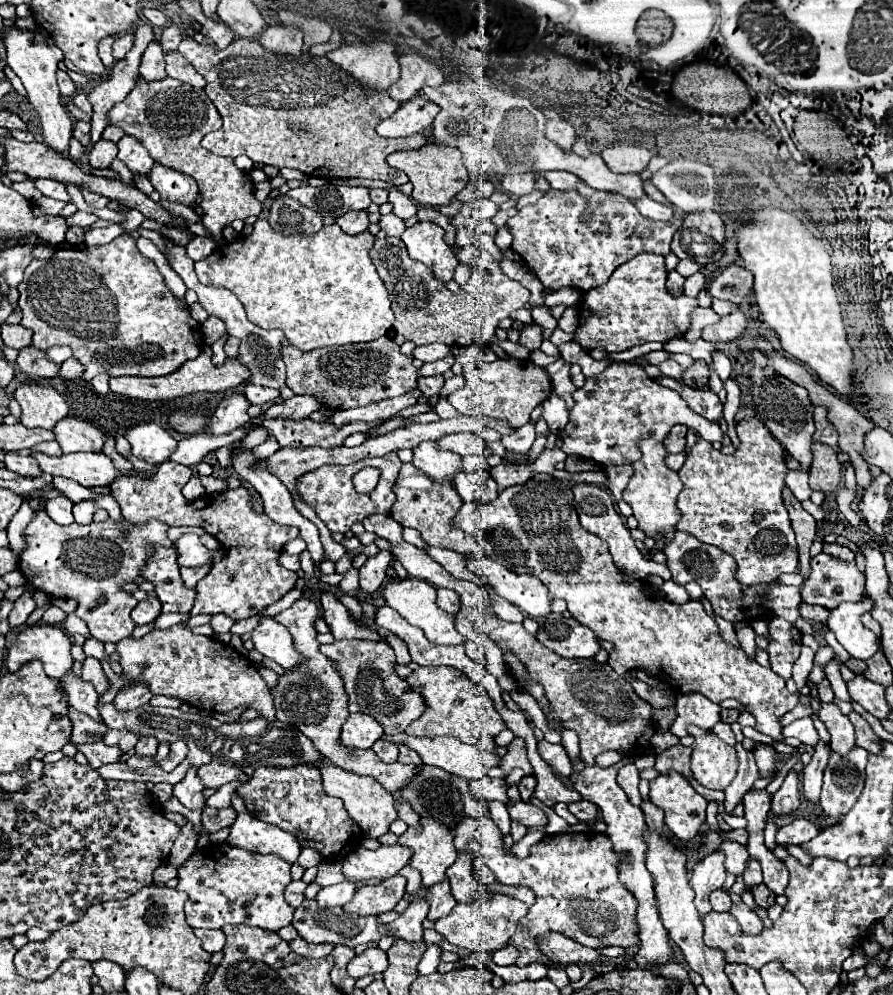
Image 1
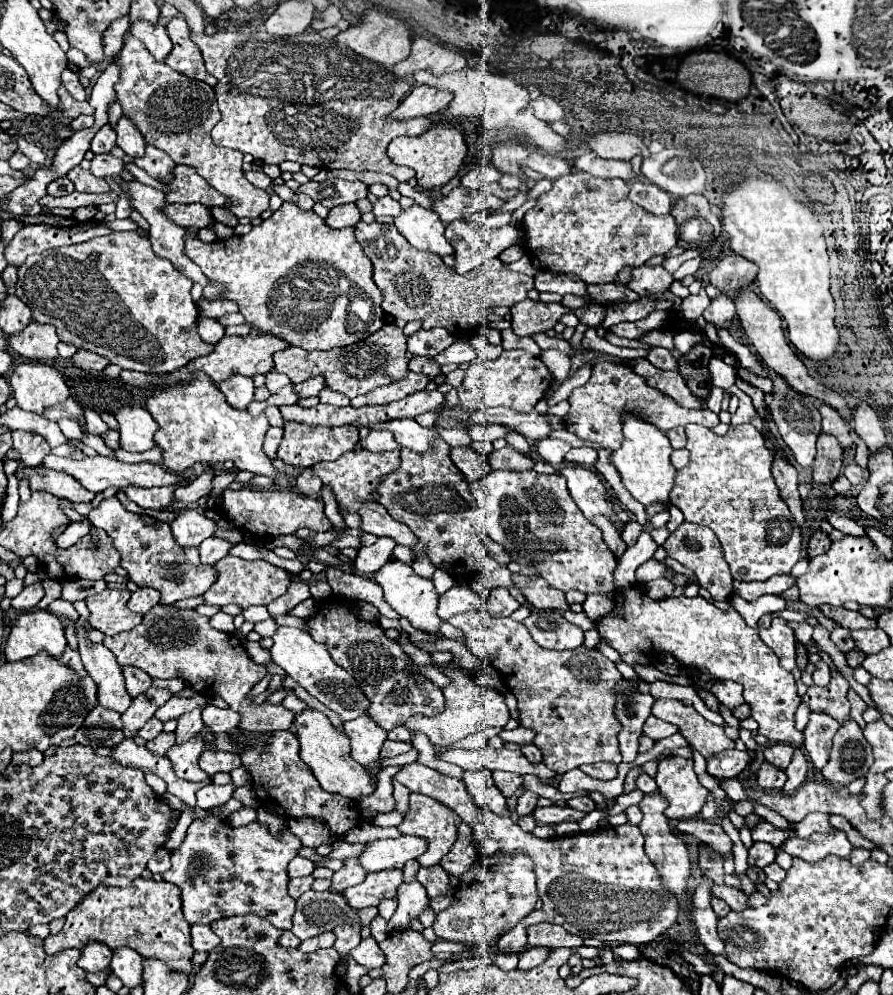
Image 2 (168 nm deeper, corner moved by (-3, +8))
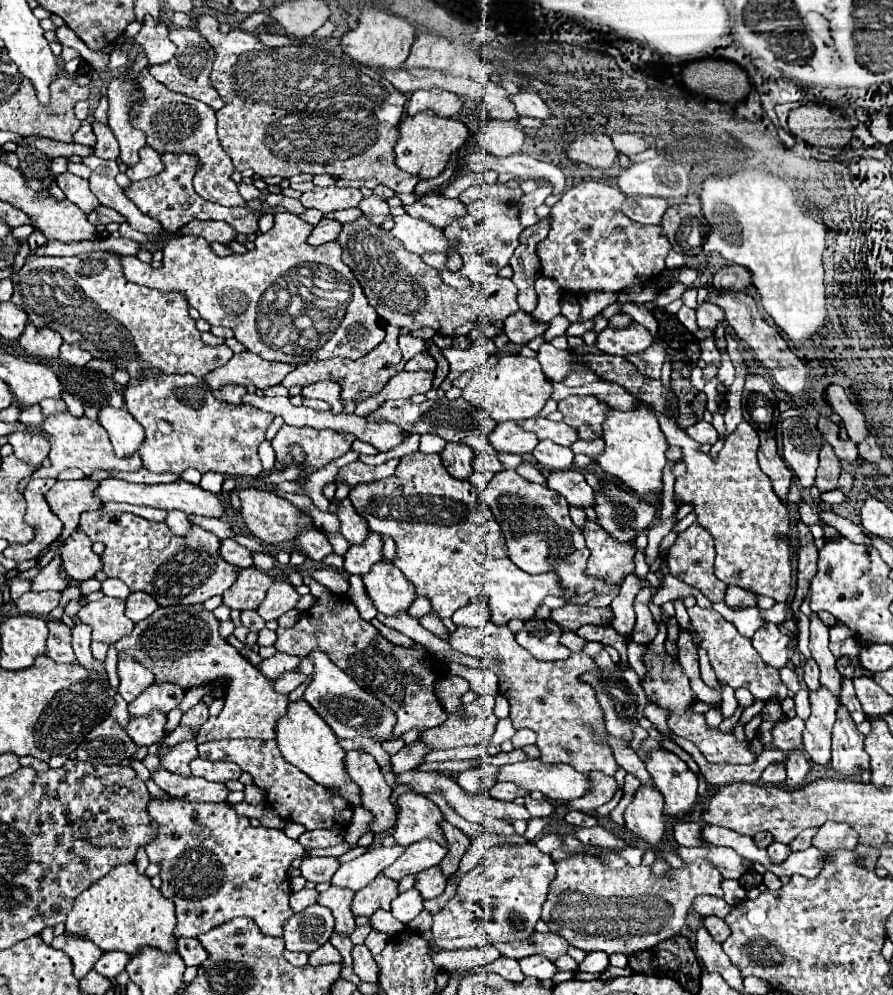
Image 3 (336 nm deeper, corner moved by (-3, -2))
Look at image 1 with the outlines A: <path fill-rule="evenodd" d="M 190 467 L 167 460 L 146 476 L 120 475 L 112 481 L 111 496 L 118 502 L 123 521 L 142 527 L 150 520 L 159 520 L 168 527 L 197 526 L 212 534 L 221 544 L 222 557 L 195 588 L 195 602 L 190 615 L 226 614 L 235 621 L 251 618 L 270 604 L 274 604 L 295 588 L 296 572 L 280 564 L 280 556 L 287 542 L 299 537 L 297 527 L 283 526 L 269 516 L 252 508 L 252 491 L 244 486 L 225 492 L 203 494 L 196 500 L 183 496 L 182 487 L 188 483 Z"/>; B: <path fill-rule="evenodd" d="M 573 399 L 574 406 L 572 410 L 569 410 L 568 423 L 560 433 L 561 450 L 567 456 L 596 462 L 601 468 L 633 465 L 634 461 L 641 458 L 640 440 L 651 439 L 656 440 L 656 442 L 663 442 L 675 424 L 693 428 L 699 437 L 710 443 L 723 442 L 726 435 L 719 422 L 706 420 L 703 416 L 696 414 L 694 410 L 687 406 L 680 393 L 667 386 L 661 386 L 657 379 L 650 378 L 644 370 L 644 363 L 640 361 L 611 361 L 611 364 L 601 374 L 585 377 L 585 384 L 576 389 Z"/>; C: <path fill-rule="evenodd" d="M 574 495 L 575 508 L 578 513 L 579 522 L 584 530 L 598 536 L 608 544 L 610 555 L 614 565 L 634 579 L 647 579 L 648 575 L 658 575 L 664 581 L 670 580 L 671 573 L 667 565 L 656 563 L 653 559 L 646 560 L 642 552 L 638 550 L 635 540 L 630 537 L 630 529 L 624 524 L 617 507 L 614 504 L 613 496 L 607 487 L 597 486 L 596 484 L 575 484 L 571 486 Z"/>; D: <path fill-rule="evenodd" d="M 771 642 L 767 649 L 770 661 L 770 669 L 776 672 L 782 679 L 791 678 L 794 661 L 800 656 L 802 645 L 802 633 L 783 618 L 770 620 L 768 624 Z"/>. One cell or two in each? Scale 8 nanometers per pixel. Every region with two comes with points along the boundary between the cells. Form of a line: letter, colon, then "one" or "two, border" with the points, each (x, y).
A: one
B: one
C: one
D: one

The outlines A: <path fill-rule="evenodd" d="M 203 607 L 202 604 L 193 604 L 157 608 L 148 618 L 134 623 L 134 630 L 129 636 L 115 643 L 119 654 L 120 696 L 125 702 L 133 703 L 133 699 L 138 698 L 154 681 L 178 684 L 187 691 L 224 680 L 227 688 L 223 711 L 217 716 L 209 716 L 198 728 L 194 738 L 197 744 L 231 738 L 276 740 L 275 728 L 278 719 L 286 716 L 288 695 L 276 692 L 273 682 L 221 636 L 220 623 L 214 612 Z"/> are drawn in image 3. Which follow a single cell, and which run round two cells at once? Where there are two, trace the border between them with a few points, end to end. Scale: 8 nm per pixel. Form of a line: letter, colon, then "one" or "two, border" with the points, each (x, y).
A: two, border (119, 655), (122, 652), (130, 655), (153, 675), (154, 680)

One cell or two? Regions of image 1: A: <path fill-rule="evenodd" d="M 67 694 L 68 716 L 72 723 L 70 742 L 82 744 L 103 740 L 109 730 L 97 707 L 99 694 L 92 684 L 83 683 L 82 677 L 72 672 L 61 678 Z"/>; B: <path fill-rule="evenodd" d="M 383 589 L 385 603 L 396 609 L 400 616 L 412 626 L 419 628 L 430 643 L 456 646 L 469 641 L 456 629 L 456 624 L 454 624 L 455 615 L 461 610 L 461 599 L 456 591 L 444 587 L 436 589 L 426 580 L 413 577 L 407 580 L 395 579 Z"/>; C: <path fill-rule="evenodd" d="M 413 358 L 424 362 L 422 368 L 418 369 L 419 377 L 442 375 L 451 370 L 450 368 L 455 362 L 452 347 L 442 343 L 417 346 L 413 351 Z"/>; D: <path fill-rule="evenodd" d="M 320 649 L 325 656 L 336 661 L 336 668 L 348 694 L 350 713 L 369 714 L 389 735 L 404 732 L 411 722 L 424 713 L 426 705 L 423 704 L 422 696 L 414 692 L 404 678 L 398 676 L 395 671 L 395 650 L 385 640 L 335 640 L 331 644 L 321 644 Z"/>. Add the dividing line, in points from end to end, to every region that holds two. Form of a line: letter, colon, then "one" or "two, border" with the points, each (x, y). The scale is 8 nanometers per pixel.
A: two, border (69, 706), (87, 715), (104, 724)
B: two, border (437, 589), (436, 602), (445, 611), (454, 615)
C: two, border (452, 356), (447, 355), (435, 361), (424, 363)
D: one

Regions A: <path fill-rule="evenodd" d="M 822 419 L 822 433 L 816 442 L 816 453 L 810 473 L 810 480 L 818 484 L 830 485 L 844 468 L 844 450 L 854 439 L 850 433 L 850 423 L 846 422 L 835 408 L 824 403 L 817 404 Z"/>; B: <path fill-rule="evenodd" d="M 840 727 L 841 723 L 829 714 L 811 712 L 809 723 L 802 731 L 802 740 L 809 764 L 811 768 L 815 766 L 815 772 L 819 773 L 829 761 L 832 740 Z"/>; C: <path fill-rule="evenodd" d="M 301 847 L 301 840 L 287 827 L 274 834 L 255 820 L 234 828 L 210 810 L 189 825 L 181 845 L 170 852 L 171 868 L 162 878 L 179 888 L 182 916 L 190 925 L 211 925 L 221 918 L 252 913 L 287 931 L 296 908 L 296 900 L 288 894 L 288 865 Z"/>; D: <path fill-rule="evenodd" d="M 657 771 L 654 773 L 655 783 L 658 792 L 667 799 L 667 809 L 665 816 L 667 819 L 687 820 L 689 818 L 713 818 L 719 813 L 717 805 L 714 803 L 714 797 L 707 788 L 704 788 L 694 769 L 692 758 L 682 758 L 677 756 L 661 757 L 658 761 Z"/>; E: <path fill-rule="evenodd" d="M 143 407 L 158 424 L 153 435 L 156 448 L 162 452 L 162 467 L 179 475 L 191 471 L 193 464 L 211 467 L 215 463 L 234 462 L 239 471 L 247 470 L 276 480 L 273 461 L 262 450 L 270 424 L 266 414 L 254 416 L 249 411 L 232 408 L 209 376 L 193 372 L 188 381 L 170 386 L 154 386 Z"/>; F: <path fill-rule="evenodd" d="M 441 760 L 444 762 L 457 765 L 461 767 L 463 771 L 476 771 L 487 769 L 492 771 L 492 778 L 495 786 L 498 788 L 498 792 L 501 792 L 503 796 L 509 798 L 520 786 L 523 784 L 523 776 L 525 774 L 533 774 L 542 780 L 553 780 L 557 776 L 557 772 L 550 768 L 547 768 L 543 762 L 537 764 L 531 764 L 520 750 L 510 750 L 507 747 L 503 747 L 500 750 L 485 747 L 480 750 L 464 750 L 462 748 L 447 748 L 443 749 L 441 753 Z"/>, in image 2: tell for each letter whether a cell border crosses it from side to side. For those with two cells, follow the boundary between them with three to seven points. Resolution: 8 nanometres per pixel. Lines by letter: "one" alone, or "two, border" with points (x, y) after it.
A: two, border (822, 433), (830, 433), (844, 449)
B: one
C: one
D: two, border (710, 793), (705, 798), (705, 802), (698, 812), (699, 815)
E: one
F: two, border (492, 771), (512, 771), (522, 777)

